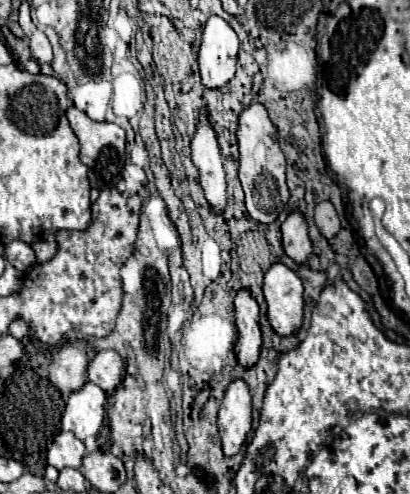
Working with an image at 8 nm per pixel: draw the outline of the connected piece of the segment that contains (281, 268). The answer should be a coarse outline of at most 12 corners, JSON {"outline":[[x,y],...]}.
{"outline":[[276,262],[264,276],[268,320],[280,336],[302,324],[302,280]]}

